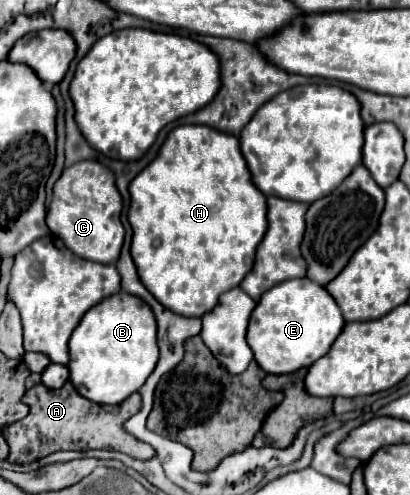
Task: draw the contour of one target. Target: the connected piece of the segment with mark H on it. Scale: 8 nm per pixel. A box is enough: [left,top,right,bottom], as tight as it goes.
[128,125,268,316]

